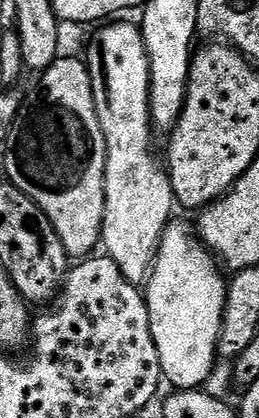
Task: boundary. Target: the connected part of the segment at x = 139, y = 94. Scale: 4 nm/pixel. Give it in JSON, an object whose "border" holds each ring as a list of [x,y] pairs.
{"border":[[[124,20],[109,21],[97,29],[101,30],[93,36],[92,43],[88,46],[86,61],[94,88],[94,104],[98,120],[102,124],[102,136],[106,140],[106,208],[102,216],[100,233],[102,250],[107,257],[114,260],[114,264],[118,264],[122,276],[126,276],[126,280],[130,280],[140,288],[148,281],[152,263],[156,260],[156,250],[160,247],[162,232],[168,223],[173,221],[174,195],[172,182],[168,179],[165,167],[152,151],[154,127],[148,107],[150,60],[144,37],[140,34],[139,25],[132,23],[131,26],[128,22],[120,21]]]}

